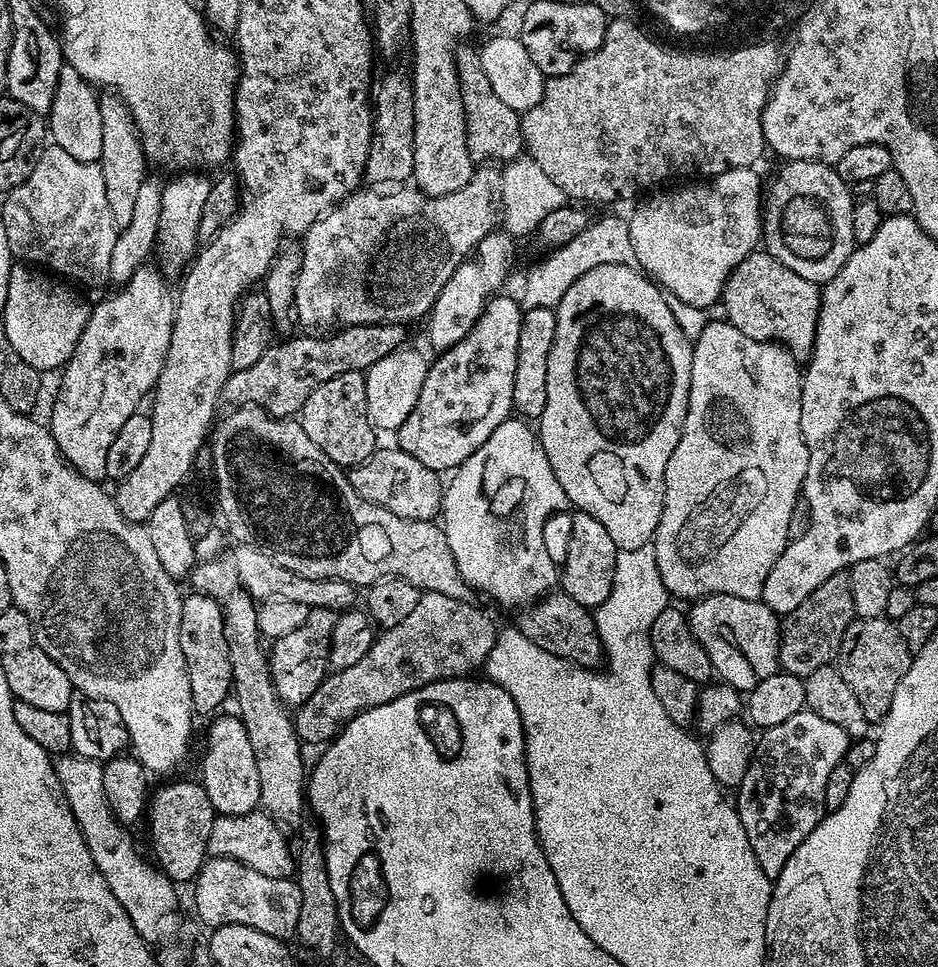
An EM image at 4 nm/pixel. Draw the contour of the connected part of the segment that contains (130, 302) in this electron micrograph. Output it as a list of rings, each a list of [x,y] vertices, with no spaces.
[[[141,266],[109,300],[91,309],[76,349],[67,364],[63,365],[64,385],[52,404],[50,431],[60,455],[77,472],[97,482],[105,479],[106,454],[118,430],[122,430],[122,422],[135,414],[141,407],[140,399],[155,389],[170,346],[172,324],[176,320],[174,292],[168,289],[169,281],[163,271],[148,267]]]

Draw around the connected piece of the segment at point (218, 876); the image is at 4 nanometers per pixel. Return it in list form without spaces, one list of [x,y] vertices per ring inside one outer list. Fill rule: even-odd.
[[[229,855],[212,856],[205,859],[200,867],[194,887],[199,923],[204,926],[208,924],[209,929],[220,928],[223,924],[241,924],[262,930],[262,934],[281,938],[288,938],[288,935],[292,936],[296,931],[302,896],[295,879],[275,880]]]

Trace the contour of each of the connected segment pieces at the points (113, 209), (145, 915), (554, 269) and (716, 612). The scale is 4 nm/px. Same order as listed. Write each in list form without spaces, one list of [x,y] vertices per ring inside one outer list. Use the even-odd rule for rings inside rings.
[[[105,99],[101,103],[102,110],[102,154],[98,161],[102,170],[102,178],[106,178],[106,202],[110,202],[110,214],[114,214],[117,229],[130,226],[130,218],[134,215],[134,201],[137,199],[138,190],[146,179],[144,160],[146,153],[128,113],[128,107],[119,99]]]
[[[64,754],[55,761],[55,766],[56,776],[64,788],[64,796],[68,799],[68,805],[82,830],[84,841],[98,870],[102,870],[106,878],[107,888],[114,894],[114,898],[118,898],[118,902],[122,902],[140,937],[149,942],[163,941],[174,924],[172,919],[176,916],[177,885],[159,867],[151,863],[148,865],[140,857],[140,852],[128,833],[131,831],[112,813],[106,790],[102,786],[103,763],[99,760],[87,760],[85,756]]]
[[[604,216],[600,221],[589,223],[582,234],[575,236],[570,242],[559,245],[529,276],[528,285],[524,288],[522,304],[525,309],[550,308],[555,309],[560,299],[570,290],[570,286],[586,270],[603,264],[632,264],[635,261],[634,246],[630,238],[628,220],[619,220],[616,216]]]
[[[714,594],[702,596],[687,609],[688,625],[698,638],[708,655],[719,661],[718,668],[726,675],[736,672],[736,648],[742,659],[748,663],[756,680],[766,678],[770,674],[781,671],[780,642],[782,639],[782,624],[777,613],[771,612],[767,604],[760,600],[743,600],[730,594]],[[720,660],[721,664],[720,664]]]

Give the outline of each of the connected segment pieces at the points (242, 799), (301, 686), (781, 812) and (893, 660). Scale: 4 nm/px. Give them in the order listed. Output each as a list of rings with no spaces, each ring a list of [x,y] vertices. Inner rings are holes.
[[[239,715],[219,716],[215,717],[217,720],[208,728],[208,749],[204,752],[204,777],[202,777],[202,783],[213,808],[221,817],[239,816],[244,818],[257,811],[260,804],[258,765],[254,762],[254,750],[250,746],[250,734],[246,734],[246,726],[240,721]]]
[[[313,608],[302,626],[274,640],[273,648],[268,652],[268,669],[272,675],[272,686],[282,705],[302,705],[310,694],[314,694],[314,690],[318,690],[330,668],[328,651],[337,617],[337,613],[329,608]]]
[[[807,710],[794,714],[794,718],[786,718],[779,726],[767,729],[759,737],[752,765],[746,770],[744,781],[738,785],[734,796],[734,807],[740,816],[742,830],[746,830],[746,838],[750,842],[750,850],[754,850],[754,858],[758,858],[758,866],[770,877],[782,874],[782,866],[802,846],[805,838],[816,829],[826,815],[826,786],[830,774],[841,767],[842,761],[850,747],[850,738],[846,730],[834,726],[834,722],[826,722],[826,718],[818,718],[818,714]]]
[[[856,618],[846,626],[834,667],[850,685],[850,690],[854,690],[858,702],[862,705],[862,711],[866,713],[869,725],[879,725],[890,710],[890,702],[894,702],[894,690],[898,690],[898,682],[902,682],[906,670],[912,664],[913,655],[906,642],[902,642],[899,627],[891,619]]]

